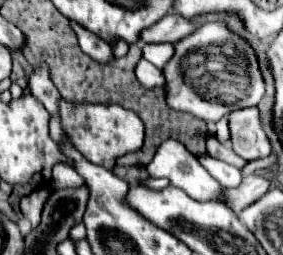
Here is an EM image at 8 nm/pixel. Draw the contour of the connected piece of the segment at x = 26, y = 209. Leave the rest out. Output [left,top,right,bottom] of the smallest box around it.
[21,190,51,226]

